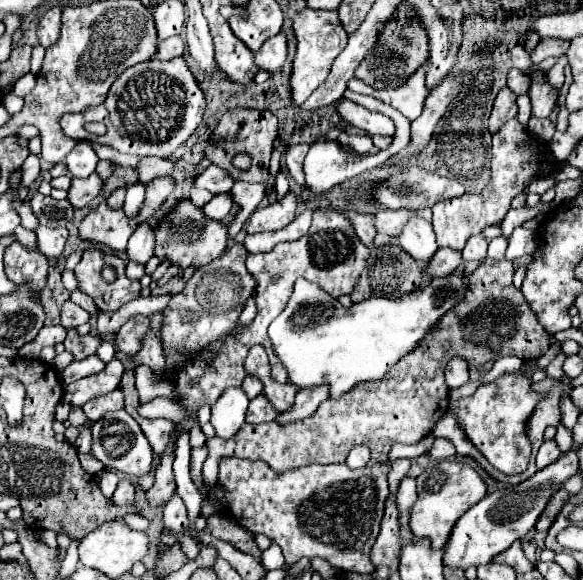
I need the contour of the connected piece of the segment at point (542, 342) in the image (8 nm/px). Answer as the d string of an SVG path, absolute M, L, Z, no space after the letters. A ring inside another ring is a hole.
M487 258L469 276L469 294L465 294L461 304L453 306L453 310L449 310L449 314L445 314L445 318L441 318L441 326L437 326L437 330L433 330L433 334L429 334L429 338L423 338L413 352L405 354L405 358L401 358L401 362L397 362L397 366L393 366L393 370L389 370L385 374L385 378L373 380L373 382L359 382L357 386L353 386L353 390L349 390L349 394L343 394L337 400L327 398L325 402L321 402L321 406L309 418L295 420L287 426L279 426L273 422L257 424L257 426L243 424L239 434L231 440L223 440L217 436L209 438L207 440L209 456L203 464L203 480L211 488L213 482L217 480L217 466L219 466L221 458L227 458L227 456L239 456L239 458L247 458L247 460L263 460L265 464L269 464L273 470L277 470L281 474L285 470L301 468L311 462L313 464L345 462L351 448L367 446L371 450L371 460L387 463L391 444L396 442L404 442L408 445L418 443L432 432L435 422L447 412L447 408L443 408L443 402L447 402L449 390L443 380L443 370L453 356L463 356L471 366L483 366L483 364L497 360L501 356L507 356L507 354L519 356L521 360L529 360L529 358L543 356L549 350L549 338L551 336L537 322L535 312L529 308L521 290L517 290L513 286L513 264L509 260L497 262L497 260Z

